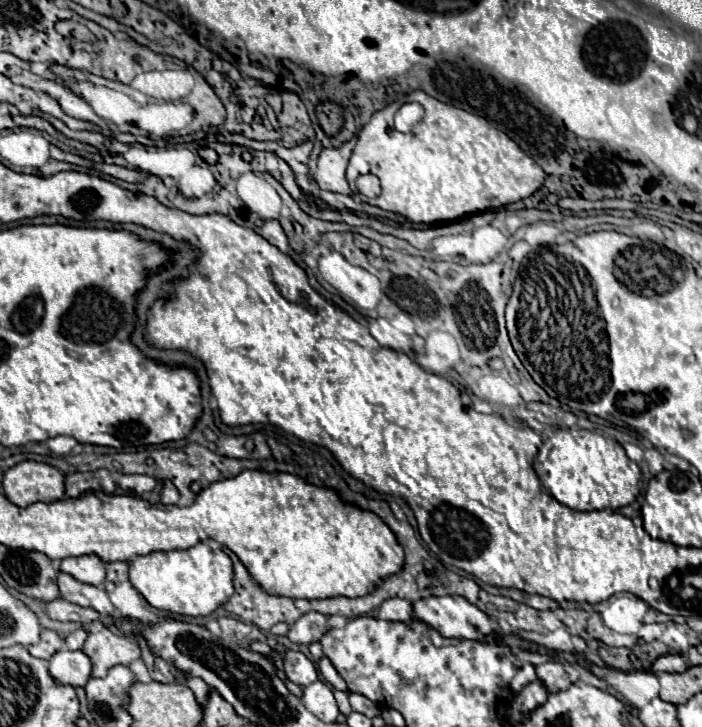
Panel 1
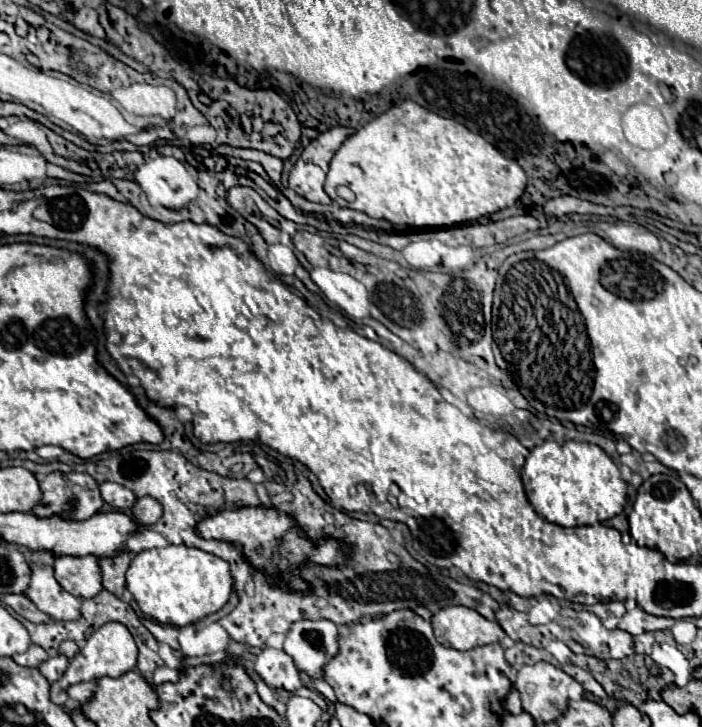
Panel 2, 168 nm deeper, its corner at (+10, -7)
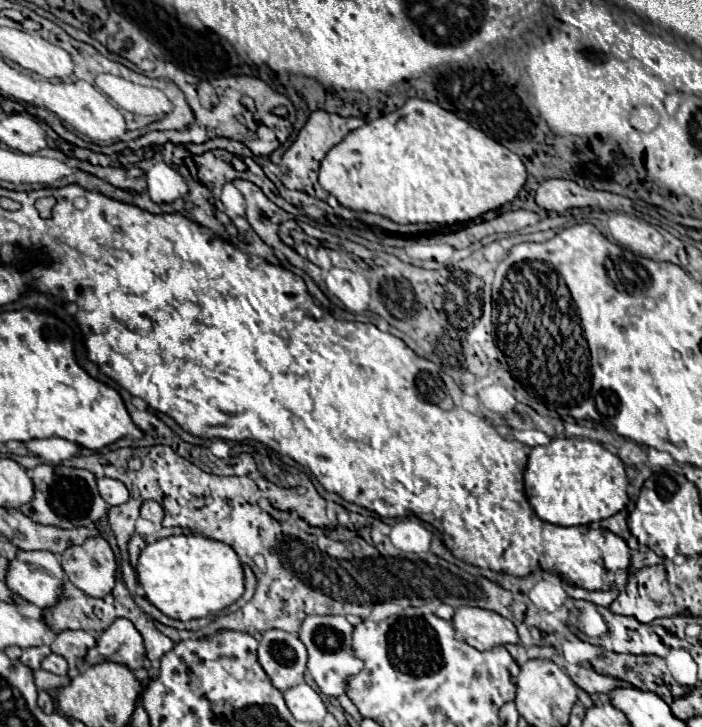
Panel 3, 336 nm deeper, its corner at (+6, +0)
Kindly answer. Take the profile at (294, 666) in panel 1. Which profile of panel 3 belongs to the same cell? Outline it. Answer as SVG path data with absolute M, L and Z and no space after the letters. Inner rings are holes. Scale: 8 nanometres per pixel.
M266 630L260 638L258 660L278 690L288 690L304 682L308 652L298 634Z

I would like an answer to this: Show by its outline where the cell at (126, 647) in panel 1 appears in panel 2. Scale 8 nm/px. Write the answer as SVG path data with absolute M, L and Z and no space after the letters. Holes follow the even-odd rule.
M106 623L106 627L100 627L94 635L90 635L84 649L80 649L70 659L70 665L66 673L62 675L62 679L52 683L50 693L52 693L54 703L64 705L64 701L68 699L70 685L84 683L84 681L98 681L102 677L118 677L118 675L124 675L126 671L132 671L136 667L136 657L138 657L138 649L130 631L122 623Z

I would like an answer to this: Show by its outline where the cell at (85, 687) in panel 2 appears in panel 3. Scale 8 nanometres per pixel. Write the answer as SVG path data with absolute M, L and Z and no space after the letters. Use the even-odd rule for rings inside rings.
M36 670L32 672L34 676L34 684L38 690L56 690L58 686L66 686L70 682L68 676L54 676L52 672L46 672L46 670Z

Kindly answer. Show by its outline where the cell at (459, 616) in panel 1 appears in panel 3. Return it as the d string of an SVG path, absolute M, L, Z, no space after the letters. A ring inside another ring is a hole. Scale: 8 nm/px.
M458 608L452 618L456 636L460 640L466 640L470 646L478 650L490 650L494 646L506 646L506 644L520 644L516 626L490 610L482 608Z

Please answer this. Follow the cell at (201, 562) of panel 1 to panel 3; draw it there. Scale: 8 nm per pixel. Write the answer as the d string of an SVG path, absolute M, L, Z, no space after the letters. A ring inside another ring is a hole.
M180 534L180 536L168 536L162 540L156 540L148 544L140 552L140 560L136 566L138 582L146 590L146 598L166 616L174 620L192 620L202 618L208 614L216 614L222 608L234 604L244 594L244 572L242 562L238 554L224 542L200 536L200 534Z

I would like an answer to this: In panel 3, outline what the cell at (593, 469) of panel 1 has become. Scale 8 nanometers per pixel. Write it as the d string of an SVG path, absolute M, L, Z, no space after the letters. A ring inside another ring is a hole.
M552 438L548 446L530 450L524 470L524 492L536 516L558 526L592 524L618 514L630 501L629 484L624 462L594 440Z

